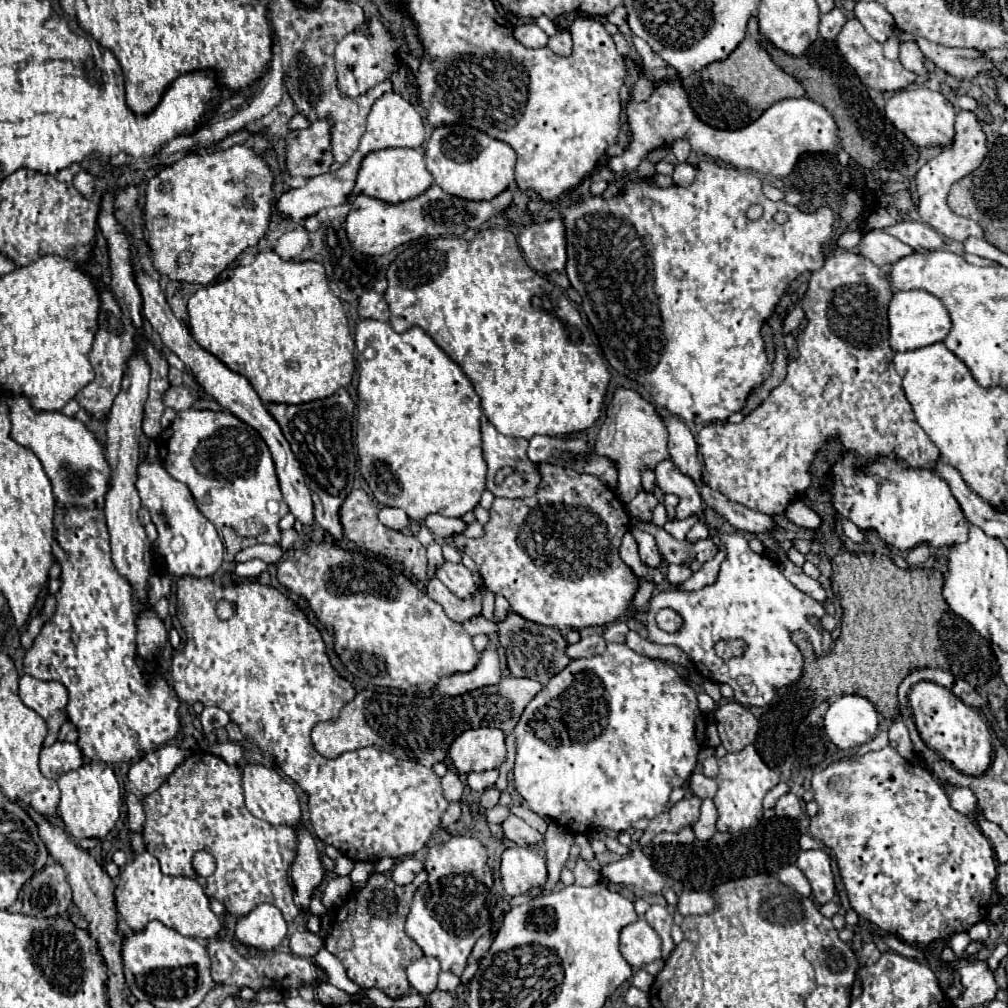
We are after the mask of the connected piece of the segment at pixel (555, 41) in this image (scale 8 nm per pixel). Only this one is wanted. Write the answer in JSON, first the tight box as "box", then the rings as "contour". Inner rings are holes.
{"box":[548,31,572,57],"contour":[[[558,31],[554,37],[550,37],[548,47],[556,53],[556,55],[564,55],[568,57],[572,53],[572,39],[568,31]]]}

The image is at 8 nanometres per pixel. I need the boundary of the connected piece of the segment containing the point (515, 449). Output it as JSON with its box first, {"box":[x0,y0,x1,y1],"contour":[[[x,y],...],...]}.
{"box":[482,417,542,497],"contour":[[[482,417],[482,449],[484,449],[484,461],[488,463],[488,481],[486,481],[488,491],[492,491],[496,497],[506,495],[506,493],[498,493],[494,477],[498,469],[514,467],[518,471],[524,471],[526,475],[526,483],[522,483],[524,495],[530,497],[532,493],[536,493],[542,477],[540,477],[538,465],[532,463],[526,455],[526,449],[528,449],[526,439],[502,435],[494,429],[494,425],[486,417]]]}

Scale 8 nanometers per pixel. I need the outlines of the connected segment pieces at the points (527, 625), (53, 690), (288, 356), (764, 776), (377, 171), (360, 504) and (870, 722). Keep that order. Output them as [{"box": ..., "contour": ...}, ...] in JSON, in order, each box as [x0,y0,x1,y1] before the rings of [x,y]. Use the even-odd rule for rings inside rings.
[{"box":[496,611,572,685],"contour":[[[510,611],[504,621],[496,621],[496,625],[498,625],[498,641],[506,651],[508,671],[514,677],[528,677],[546,685],[554,675],[558,675],[572,661],[566,655],[568,643],[564,641],[564,637],[556,627],[544,627],[544,625],[526,621],[514,611]]]},{"box":[20,675,68,745],"contour":[[[30,675],[20,677],[20,699],[26,707],[34,709],[48,725],[48,735],[44,745],[52,745],[58,739],[58,729],[68,719],[66,717],[66,703],[68,693],[62,683],[58,681],[40,681]]]},{"box":[188,251,354,403],"contour":[[[262,251],[256,255],[256,259],[250,265],[242,265],[234,269],[234,275],[222,283],[212,283],[208,287],[198,289],[190,301],[188,301],[188,317],[190,317],[190,333],[192,337],[198,341],[200,347],[204,347],[208,353],[212,353],[214,357],[218,357],[230,371],[244,375],[252,387],[256,389],[256,393],[260,395],[260,399],[264,403],[308,403],[314,399],[326,399],[330,395],[334,395],[340,387],[346,387],[352,381],[354,375],[354,337],[350,333],[350,325],[348,325],[348,317],[344,313],[342,301],[330,291],[330,285],[326,281],[326,273],[322,269],[320,263],[316,261],[282,261],[274,251]]]},{"box":[714,745,780,831],"contour":[[[748,745],[746,749],[738,753],[728,753],[722,759],[718,759],[718,793],[714,797],[714,805],[718,809],[718,821],[716,829],[718,831],[740,831],[740,829],[750,829],[754,827],[760,817],[762,817],[762,799],[764,795],[778,785],[780,777],[772,769],[766,767],[766,763],[760,759],[756,749]]]},{"box":[356,149,434,203],"contour":[[[380,149],[364,155],[358,177],[356,177],[356,189],[360,193],[366,193],[370,197],[378,197],[382,201],[398,203],[408,201],[410,197],[418,197],[418,193],[424,193],[434,183],[434,177],[424,165],[424,153],[422,149]]]},{"box":[340,489,428,581],"contour":[[[354,489],[344,505],[340,507],[340,521],[344,525],[344,537],[352,543],[356,543],[358,549],[362,549],[364,553],[372,553],[372,555],[380,555],[388,561],[396,561],[400,565],[404,565],[404,573],[422,581],[428,577],[428,561],[426,561],[426,547],[414,537],[414,535],[406,535],[400,531],[392,531],[388,527],[384,527],[378,521],[378,511],[380,507],[368,497],[368,493],[364,489]]]},{"box":[824,695,880,749],"contour":[[[842,695],[830,701],[824,715],[824,731],[838,749],[852,749],[868,743],[878,729],[880,715],[858,695]]]}]

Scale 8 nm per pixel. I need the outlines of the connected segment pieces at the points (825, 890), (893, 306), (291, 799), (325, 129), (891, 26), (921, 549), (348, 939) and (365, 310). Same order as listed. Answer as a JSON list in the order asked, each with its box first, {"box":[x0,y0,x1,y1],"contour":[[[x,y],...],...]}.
[{"box":[796,849,836,905],"contour":[[[822,849],[802,851],[796,859],[796,867],[800,867],[806,873],[806,877],[812,885],[812,895],[818,905],[824,905],[834,899],[836,885],[834,885],[832,861],[826,851],[822,851]]]},{"box":[888,289,952,351],"contour":[[[922,289],[896,291],[892,295],[892,301],[888,305],[888,325],[890,325],[890,347],[894,351],[912,351],[944,341],[952,329],[950,315],[942,301]]]},{"box":[242,763,300,827],"contour":[[[244,763],[242,765],[242,789],[244,789],[244,797],[246,797],[246,807],[254,817],[264,819],[272,825],[298,827],[298,823],[300,823],[298,795],[294,791],[294,787],[278,775],[278,771],[268,769],[264,765],[256,765],[256,763]]]},{"box":[286,121,334,177],"contour":[[[316,121],[308,129],[288,131],[286,171],[290,177],[316,177],[328,173],[334,157],[330,149],[330,123]]]},{"box":[854,1,900,43],"contour":[[[860,1],[856,3],[854,15],[864,25],[864,29],[870,33],[870,37],[874,37],[878,43],[886,43],[888,37],[898,37],[900,33],[900,29],[894,23],[894,17],[878,3]]]},{"box":[906,545,930,565],"contour":[[[918,545],[918,547],[910,549],[906,561],[908,561],[910,565],[920,565],[920,563],[924,563],[928,557],[930,557],[930,547],[928,547],[928,545]]]},{"box":[326,871,424,999],"contour":[[[424,871],[418,875],[414,883],[404,887],[396,885],[388,875],[374,873],[368,879],[366,887],[358,889],[346,905],[334,911],[332,931],[326,939],[326,949],[342,961],[348,979],[360,985],[362,989],[376,987],[392,999],[398,999],[408,993],[410,983],[406,979],[406,969],[424,953],[418,947],[418,943],[406,935],[404,923],[410,911],[412,897],[424,881]]]},{"box":[358,289,390,323],"contour":[[[374,289],[372,291],[366,291],[360,297],[358,315],[362,319],[376,319],[376,321],[388,323],[390,321],[390,311],[388,311],[388,303],[384,301],[384,295],[382,293],[376,293]]]}]

